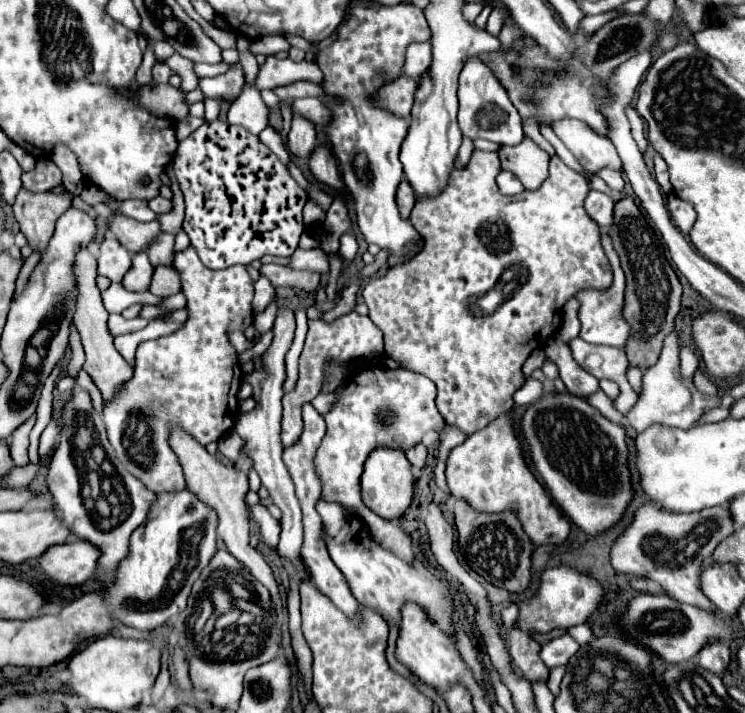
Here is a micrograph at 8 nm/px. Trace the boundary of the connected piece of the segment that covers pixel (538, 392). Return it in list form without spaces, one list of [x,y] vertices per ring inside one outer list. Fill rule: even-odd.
[[[527,378],[525,384],[513,395],[514,405],[530,405],[539,399],[542,395],[543,384],[534,378]]]

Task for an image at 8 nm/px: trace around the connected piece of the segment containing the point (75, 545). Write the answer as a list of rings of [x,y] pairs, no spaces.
[[[72,539],[70,543],[48,547],[38,559],[38,571],[52,583],[76,587],[94,579],[98,555],[100,551],[94,545]]]

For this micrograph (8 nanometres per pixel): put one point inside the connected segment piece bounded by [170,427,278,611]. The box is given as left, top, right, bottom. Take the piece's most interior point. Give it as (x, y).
(223, 488)

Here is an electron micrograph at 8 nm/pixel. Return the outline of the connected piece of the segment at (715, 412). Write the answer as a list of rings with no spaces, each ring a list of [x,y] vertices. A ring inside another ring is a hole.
[[[716,407],[716,409],[708,409],[708,411],[698,419],[698,423],[722,421],[722,419],[726,419],[726,417],[728,417],[728,409],[720,409],[720,407]]]

